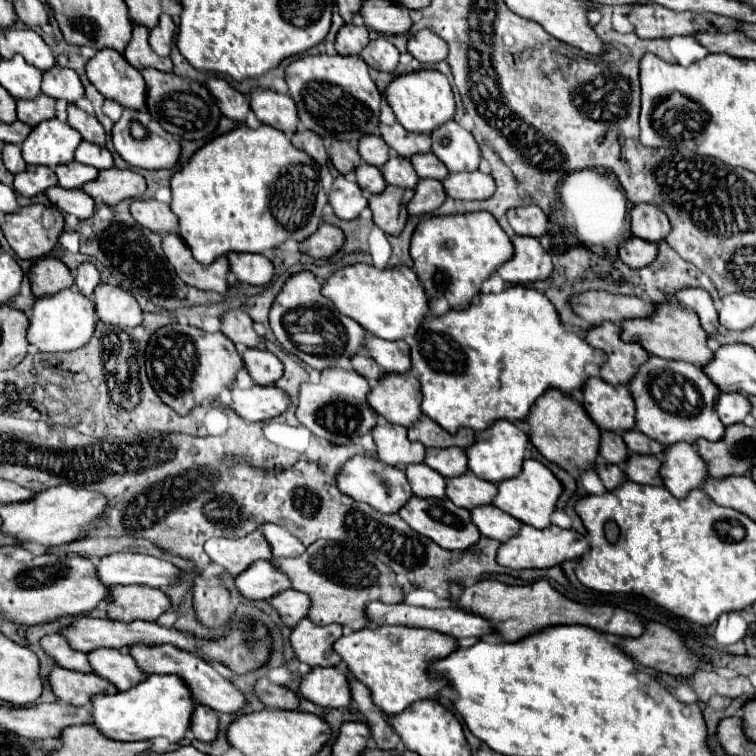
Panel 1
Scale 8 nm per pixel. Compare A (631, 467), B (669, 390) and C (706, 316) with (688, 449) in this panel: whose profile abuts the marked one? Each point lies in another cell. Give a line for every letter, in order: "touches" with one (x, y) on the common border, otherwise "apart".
A: touches (659, 473)
B: touches (679, 441)
C: apart

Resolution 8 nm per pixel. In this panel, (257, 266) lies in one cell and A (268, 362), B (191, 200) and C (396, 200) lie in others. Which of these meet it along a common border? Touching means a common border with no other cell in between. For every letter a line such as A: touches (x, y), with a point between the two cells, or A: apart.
A: apart
B: touches (247, 252)
C: apart

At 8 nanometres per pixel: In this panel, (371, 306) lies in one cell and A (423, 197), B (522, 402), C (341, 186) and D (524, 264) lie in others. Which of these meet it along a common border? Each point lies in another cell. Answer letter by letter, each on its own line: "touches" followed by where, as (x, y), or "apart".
A: apart
B: touches (418, 327)
C: apart
D: apart

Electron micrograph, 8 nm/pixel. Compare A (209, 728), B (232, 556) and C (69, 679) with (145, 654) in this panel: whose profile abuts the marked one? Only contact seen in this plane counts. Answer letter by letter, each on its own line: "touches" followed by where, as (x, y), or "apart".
A: touches (209, 707)
B: apart
C: apart

